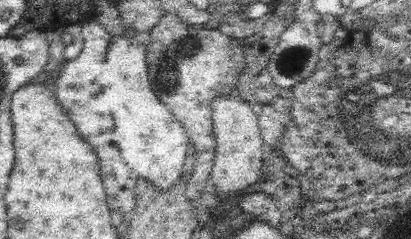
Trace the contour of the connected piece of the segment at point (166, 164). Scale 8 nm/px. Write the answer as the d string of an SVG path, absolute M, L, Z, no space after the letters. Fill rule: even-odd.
M126 31L123 36L111 36L107 55L99 64L99 79L105 85L105 103L113 107L113 143L121 151L121 163L129 167L129 175L133 179L148 179L156 189L169 191L181 178L184 161L190 146L187 132L169 108L155 95L150 84L148 63L146 60L146 46L141 44L135 33Z

